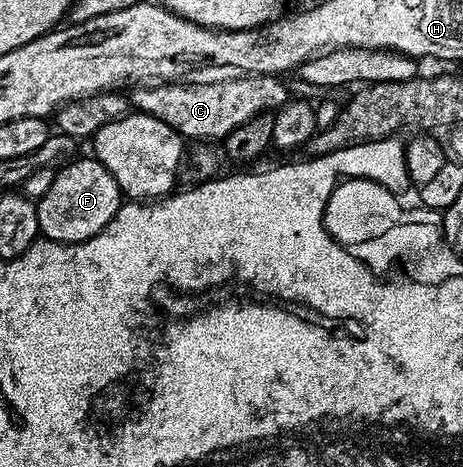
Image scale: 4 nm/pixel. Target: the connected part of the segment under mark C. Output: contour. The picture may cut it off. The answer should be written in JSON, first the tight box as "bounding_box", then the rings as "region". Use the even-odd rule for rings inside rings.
{"bounding_box":[130,74,289,140],"region":[[[245,74],[228,76],[225,82],[207,84],[141,84],[131,91],[130,102],[139,113],[149,114],[162,124],[170,124],[185,140],[222,140],[246,120],[259,114],[275,112],[289,102],[285,79],[275,74]]]}

